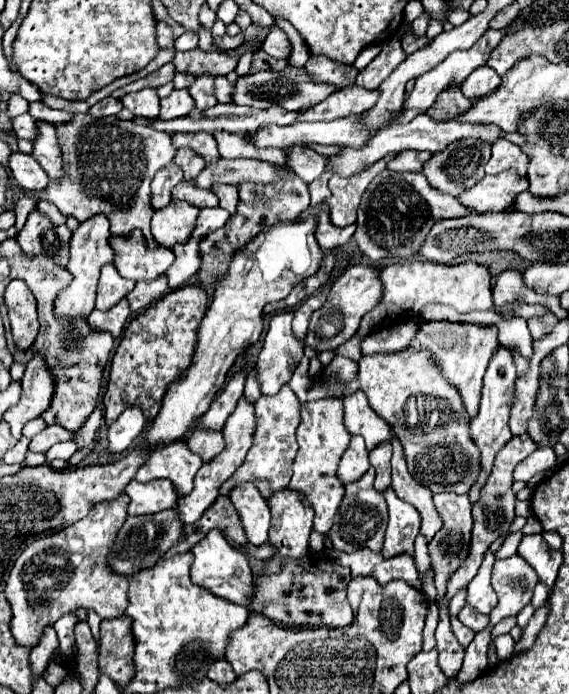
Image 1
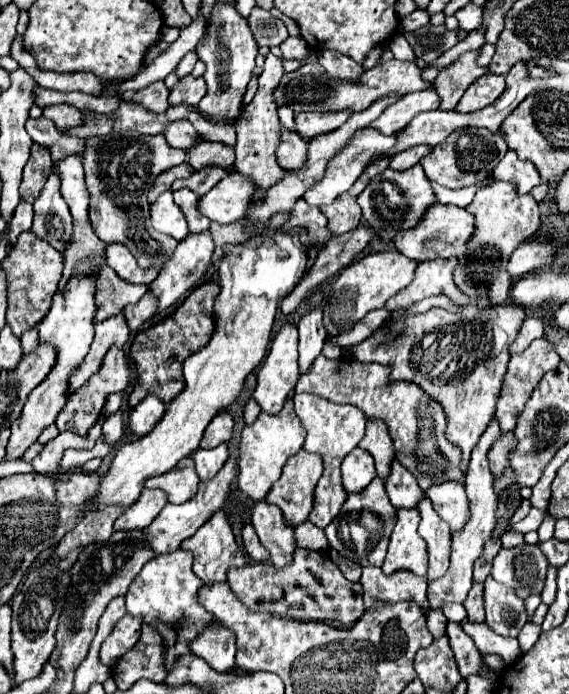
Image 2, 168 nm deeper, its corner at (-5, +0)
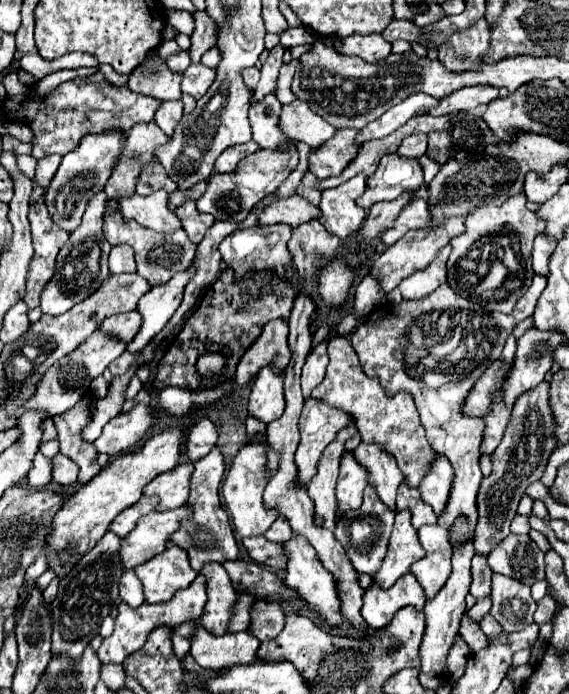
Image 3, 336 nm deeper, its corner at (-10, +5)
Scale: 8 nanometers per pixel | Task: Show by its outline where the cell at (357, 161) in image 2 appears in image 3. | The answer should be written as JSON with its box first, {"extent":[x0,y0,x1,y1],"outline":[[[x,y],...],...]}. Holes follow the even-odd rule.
{"extent":[310,134,360,180],"outline":[[[338,134],[326,140],[314,154],[310,154],[310,172],[316,174],[318,180],[326,180],[332,176],[340,176],[344,168],[356,158],[360,144],[356,144],[354,136]]]}

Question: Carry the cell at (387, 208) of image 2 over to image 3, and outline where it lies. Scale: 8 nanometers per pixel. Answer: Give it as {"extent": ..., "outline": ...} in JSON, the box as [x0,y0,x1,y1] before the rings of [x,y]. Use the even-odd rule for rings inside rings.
{"extent":[358,154,424,210],"outline":[[[386,154],[378,170],[368,176],[366,192],[358,198],[358,204],[368,210],[376,202],[384,200],[396,200],[400,194],[412,192],[414,198],[418,198],[420,190],[424,192],[424,178],[422,178],[422,166],[418,160],[400,158],[398,154]]]}

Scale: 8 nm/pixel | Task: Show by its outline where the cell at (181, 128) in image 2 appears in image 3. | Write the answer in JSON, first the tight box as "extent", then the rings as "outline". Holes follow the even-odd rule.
{"extent":[154,100,182,136],"outline":[[[182,100],[164,102],[164,104],[158,108],[156,116],[154,116],[156,124],[158,124],[168,136],[174,134],[174,128],[176,128],[176,124],[180,122],[180,118],[182,118]]]}

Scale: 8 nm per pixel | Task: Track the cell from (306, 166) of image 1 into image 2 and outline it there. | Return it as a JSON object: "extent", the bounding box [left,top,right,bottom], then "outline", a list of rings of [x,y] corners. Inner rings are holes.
{"extent":[275,127,307,169],"outline":[[[281,127],[281,143],[275,157],[283,169],[299,169],[307,159],[307,143],[295,131]]]}

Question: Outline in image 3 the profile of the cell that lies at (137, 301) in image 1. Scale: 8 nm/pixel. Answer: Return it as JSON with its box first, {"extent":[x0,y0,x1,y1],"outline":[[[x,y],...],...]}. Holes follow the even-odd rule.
{"extent":[100,310,140,342],"outline":[[[132,310],[132,312],[126,312],[126,314],[106,318],[100,324],[100,330],[108,332],[112,336],[118,336],[124,342],[132,342],[136,330],[140,330],[140,312]]]}

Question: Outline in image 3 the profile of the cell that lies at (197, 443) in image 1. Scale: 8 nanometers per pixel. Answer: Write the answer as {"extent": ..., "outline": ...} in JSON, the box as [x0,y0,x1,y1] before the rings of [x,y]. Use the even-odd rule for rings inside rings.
{"extent":[170,446,238,574],"outline":[[[216,446],[210,454],[206,454],[198,462],[194,462],[194,466],[196,466],[196,470],[190,480],[190,500],[188,500],[188,506],[192,506],[194,514],[182,522],[180,530],[176,530],[176,534],[172,534],[170,540],[174,544],[186,548],[190,566],[200,574],[200,570],[208,562],[224,564],[226,560],[236,560],[238,544],[236,544],[236,538],[234,538],[234,532],[230,526],[230,518],[218,498],[218,488],[220,488],[220,482],[224,476],[224,458],[220,454],[220,448]]]}

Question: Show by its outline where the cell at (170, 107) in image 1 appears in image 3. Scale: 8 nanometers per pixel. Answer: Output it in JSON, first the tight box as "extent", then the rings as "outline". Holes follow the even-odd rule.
{"extent":[182,64,216,100],"outline":[[[190,64],[182,76],[182,92],[200,100],[214,82],[214,76],[216,70],[212,68],[206,68],[204,64]]]}

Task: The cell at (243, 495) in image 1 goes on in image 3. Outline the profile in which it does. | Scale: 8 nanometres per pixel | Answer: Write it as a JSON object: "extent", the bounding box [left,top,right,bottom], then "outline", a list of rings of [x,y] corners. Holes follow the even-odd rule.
{"extent":[282,536,340,626],"outline":[[[292,536],[290,540],[282,542],[282,550],[288,558],[286,562],[286,584],[298,590],[300,598],[310,606],[310,610],[318,612],[330,626],[340,624],[340,598],[336,598],[336,586],[332,582],[332,574],[328,574],[322,566],[322,562],[316,558],[316,552],[312,550],[310,542],[304,542],[300,536]]]}

